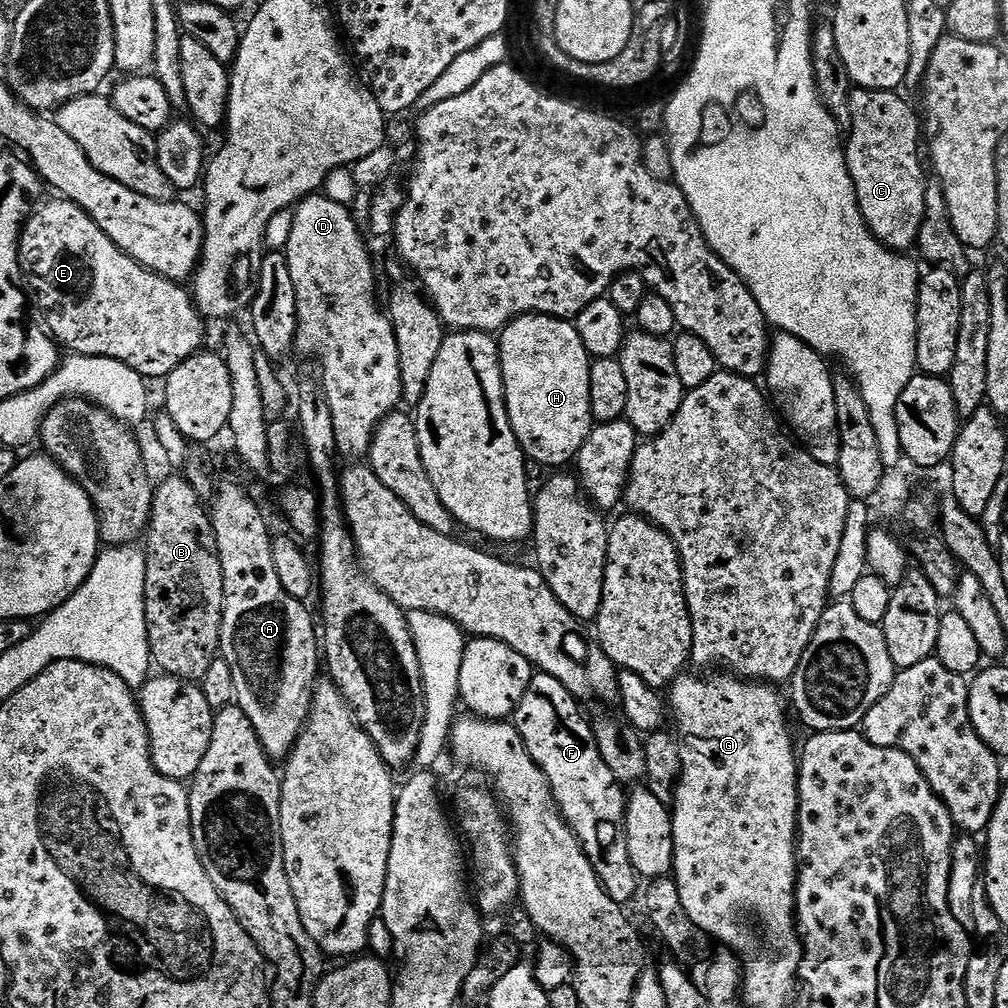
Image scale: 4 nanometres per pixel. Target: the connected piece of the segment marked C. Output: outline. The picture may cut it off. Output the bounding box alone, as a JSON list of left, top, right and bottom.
[846,87,927,253]

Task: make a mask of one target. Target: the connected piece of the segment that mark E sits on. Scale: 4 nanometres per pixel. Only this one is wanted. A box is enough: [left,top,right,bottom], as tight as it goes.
[20,198,205,378]

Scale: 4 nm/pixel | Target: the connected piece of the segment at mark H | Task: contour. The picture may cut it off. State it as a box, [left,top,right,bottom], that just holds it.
[498,314,594,470]

